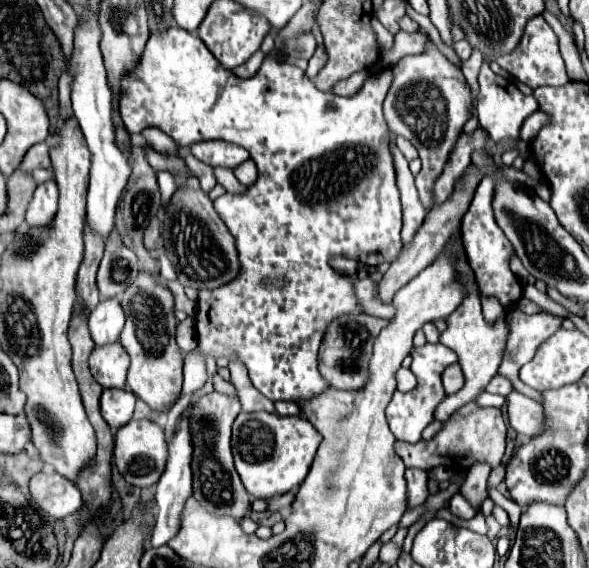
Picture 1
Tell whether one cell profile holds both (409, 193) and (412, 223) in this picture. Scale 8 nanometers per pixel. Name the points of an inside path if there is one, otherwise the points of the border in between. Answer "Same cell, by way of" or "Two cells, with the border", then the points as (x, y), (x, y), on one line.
Same cell, by way of (411, 223)

